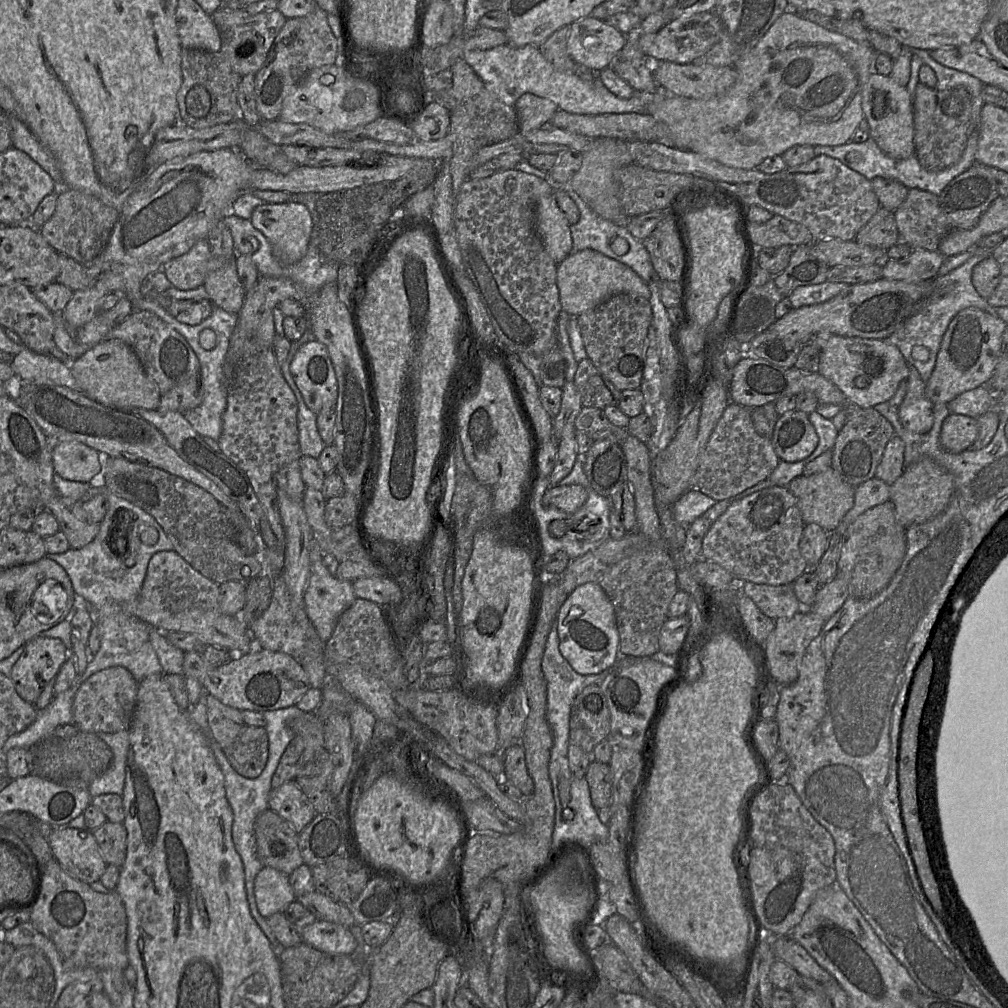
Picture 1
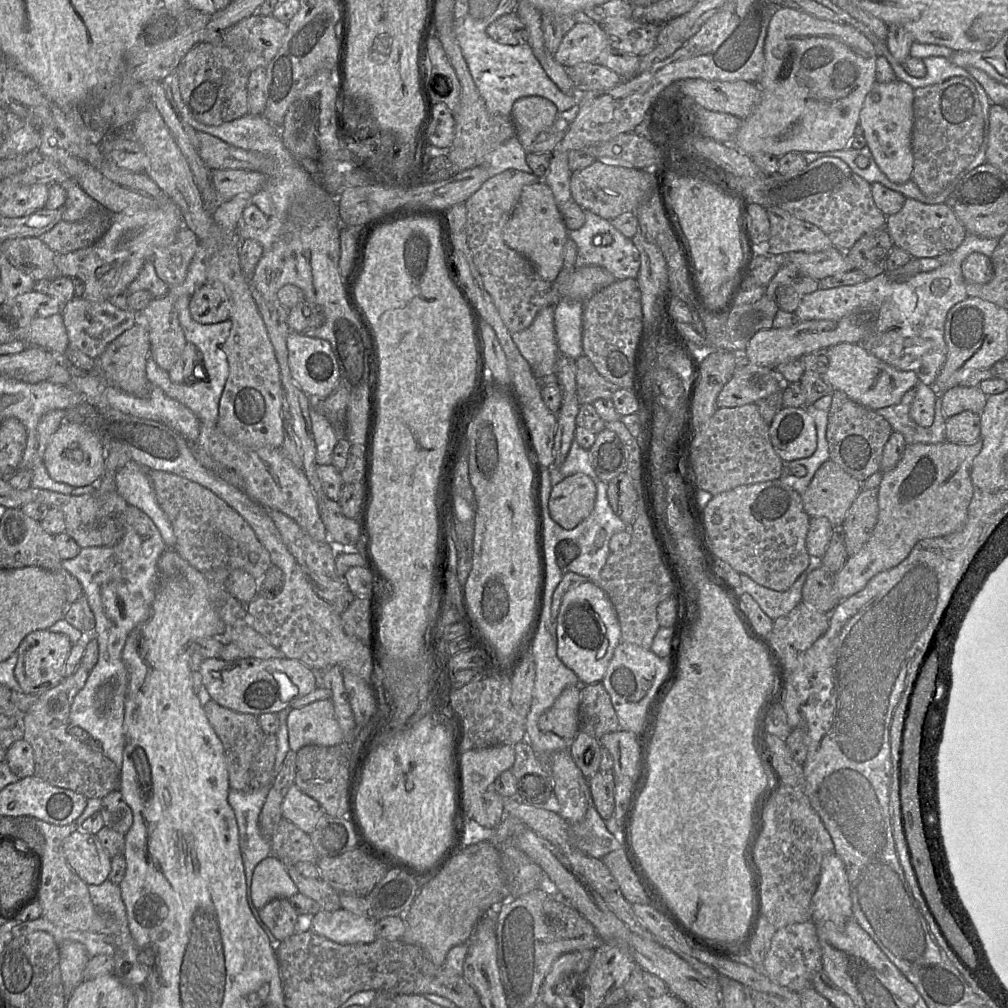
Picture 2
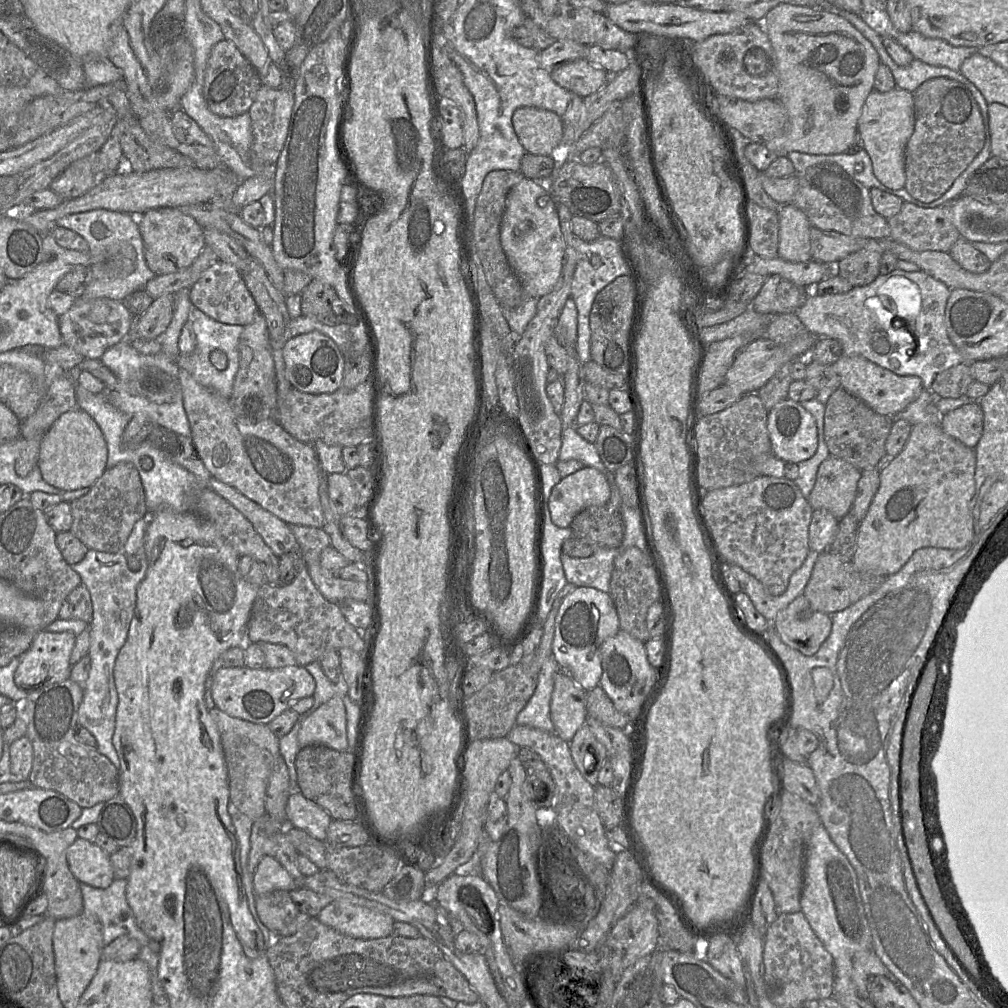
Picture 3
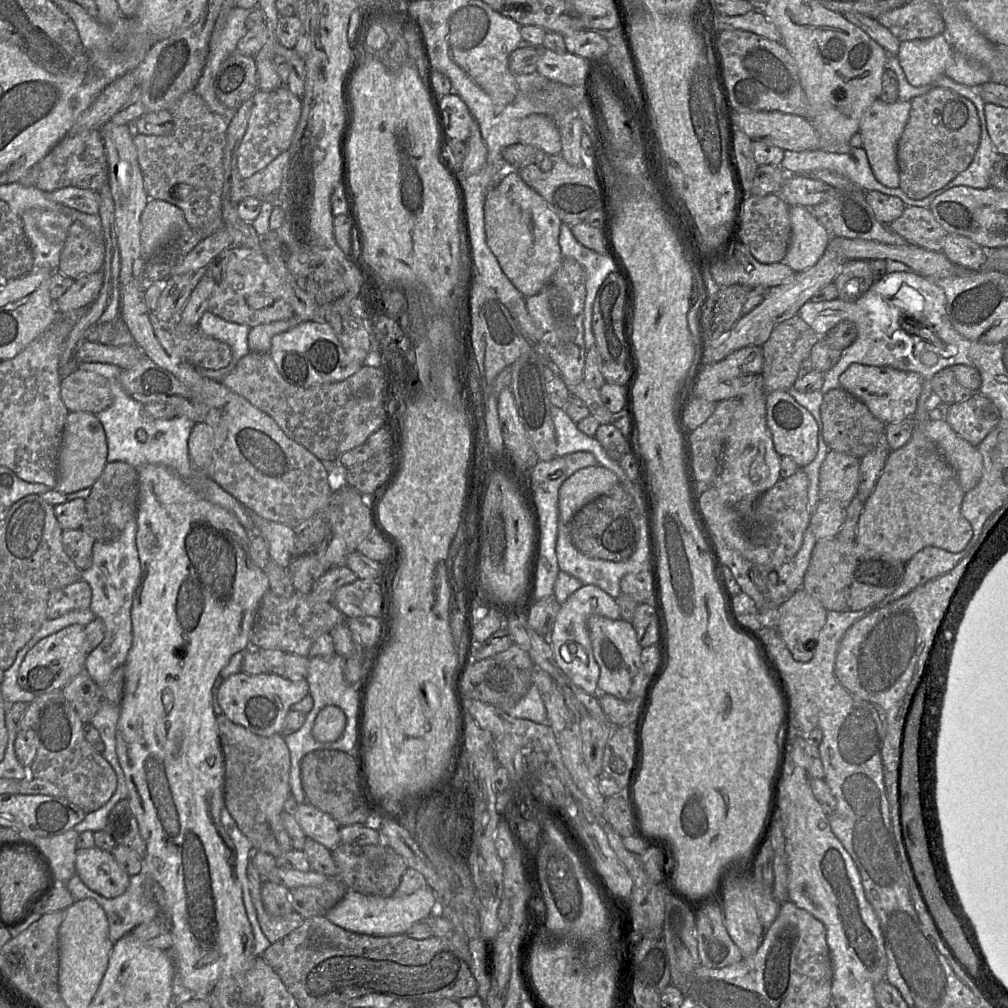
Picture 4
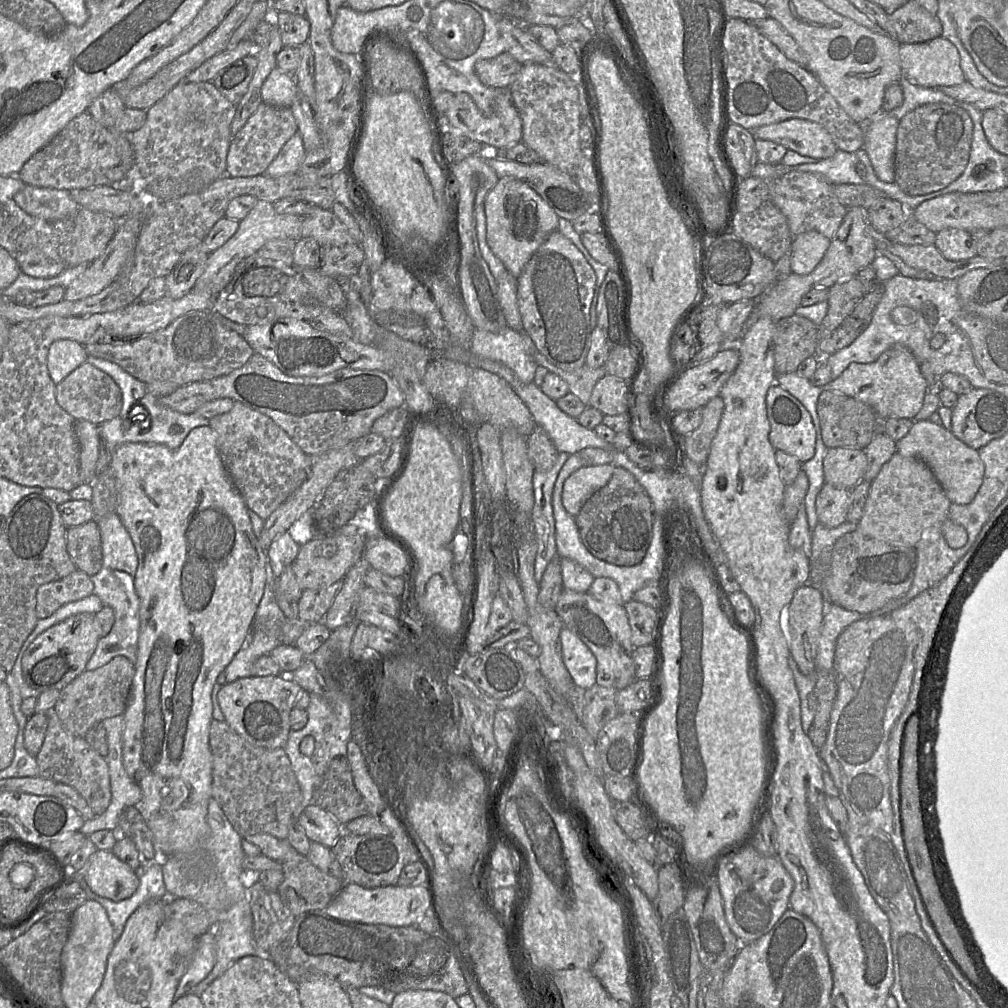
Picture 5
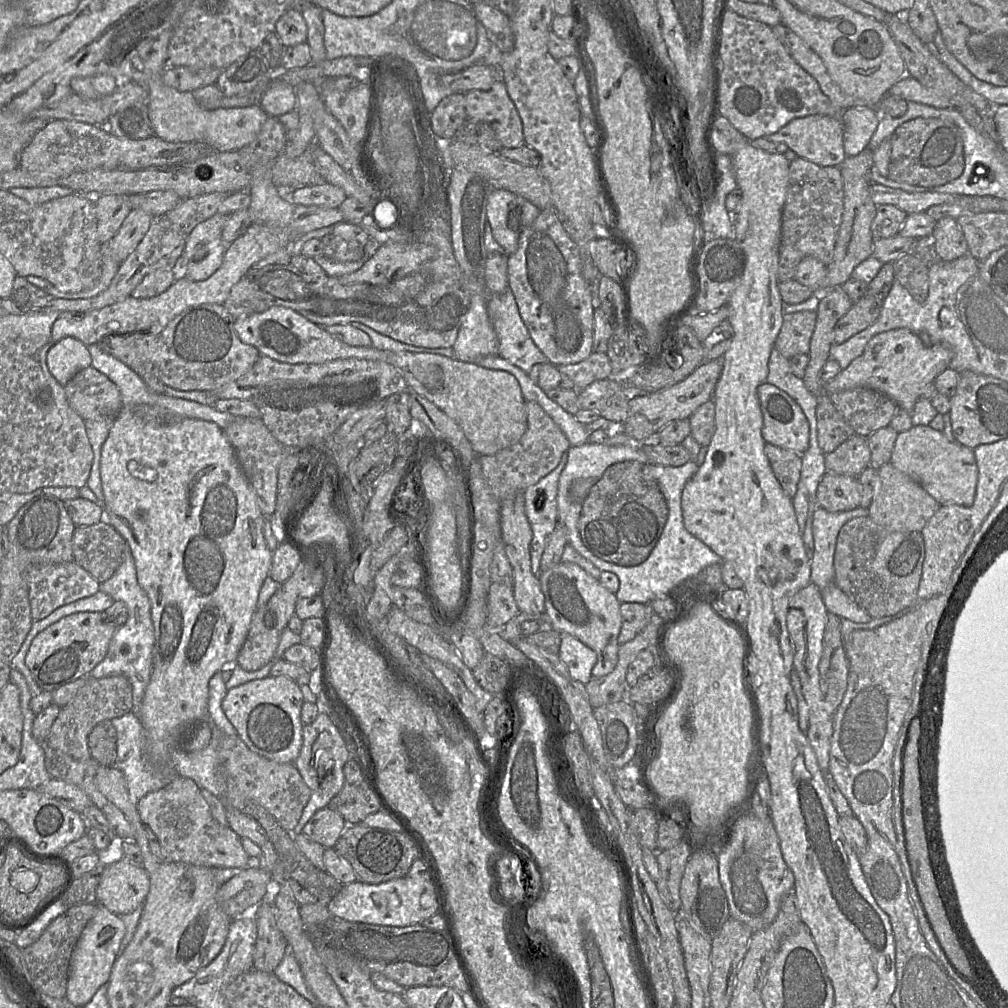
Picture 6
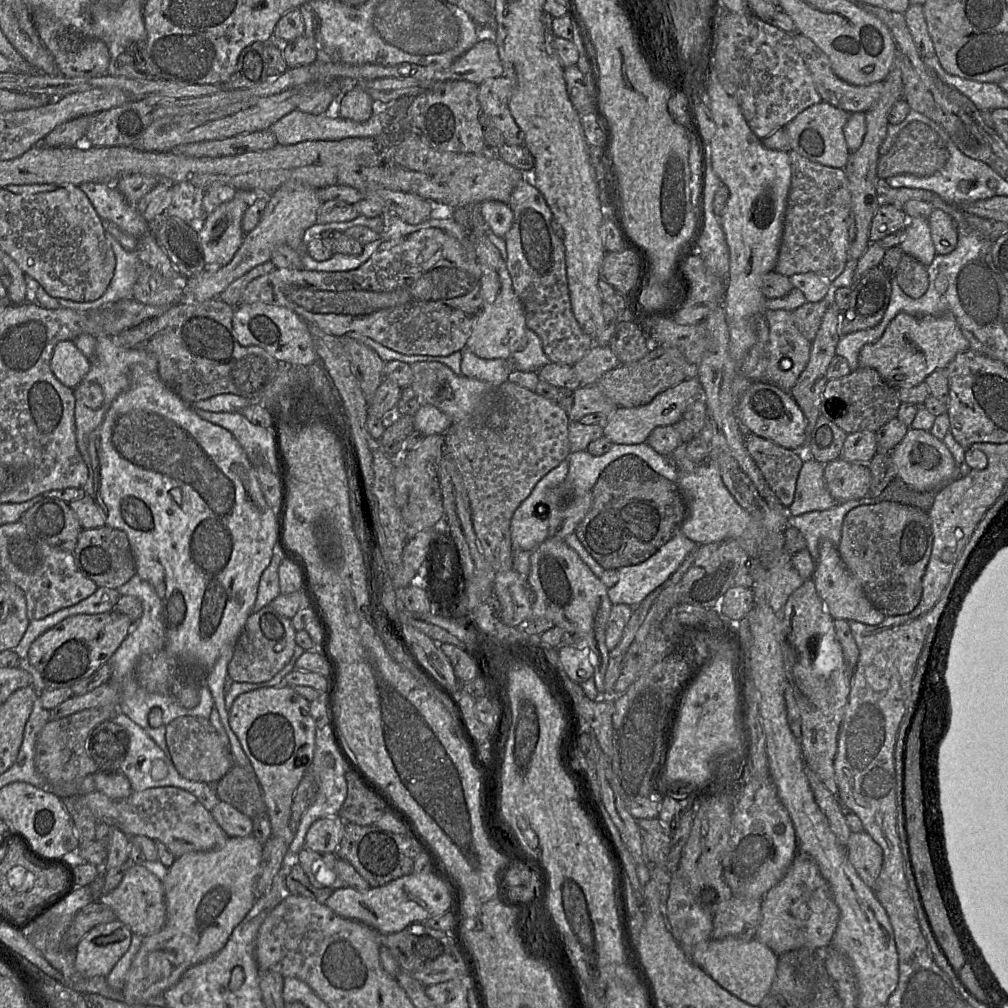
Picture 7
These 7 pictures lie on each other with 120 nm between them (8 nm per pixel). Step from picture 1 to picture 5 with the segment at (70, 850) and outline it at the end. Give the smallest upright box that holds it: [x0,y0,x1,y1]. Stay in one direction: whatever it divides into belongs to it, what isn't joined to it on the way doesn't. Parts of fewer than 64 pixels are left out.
[78,849,139,902]

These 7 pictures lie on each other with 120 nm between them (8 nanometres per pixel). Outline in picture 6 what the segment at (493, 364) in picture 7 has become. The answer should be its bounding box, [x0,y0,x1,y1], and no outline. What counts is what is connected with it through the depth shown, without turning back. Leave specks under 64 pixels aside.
[453,293,499,363]

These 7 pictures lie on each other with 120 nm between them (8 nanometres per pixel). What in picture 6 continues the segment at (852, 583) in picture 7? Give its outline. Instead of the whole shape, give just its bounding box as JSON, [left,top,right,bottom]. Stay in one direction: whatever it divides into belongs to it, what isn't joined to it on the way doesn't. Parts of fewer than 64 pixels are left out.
[821,582,873,623]

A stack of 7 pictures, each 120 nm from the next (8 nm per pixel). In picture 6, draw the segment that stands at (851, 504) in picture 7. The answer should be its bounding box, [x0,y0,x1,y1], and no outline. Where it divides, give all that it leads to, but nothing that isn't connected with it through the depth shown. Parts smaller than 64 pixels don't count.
[810,507,869,590]

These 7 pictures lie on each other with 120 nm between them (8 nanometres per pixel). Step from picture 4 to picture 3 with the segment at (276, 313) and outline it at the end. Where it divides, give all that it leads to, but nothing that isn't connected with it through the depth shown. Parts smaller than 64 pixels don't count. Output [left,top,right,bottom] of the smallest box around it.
[189,260,259,326]

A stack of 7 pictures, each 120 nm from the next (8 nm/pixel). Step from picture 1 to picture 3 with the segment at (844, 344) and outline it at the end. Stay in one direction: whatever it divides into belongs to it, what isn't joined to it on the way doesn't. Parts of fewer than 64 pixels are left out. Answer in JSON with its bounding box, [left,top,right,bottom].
[832,355,923,416]

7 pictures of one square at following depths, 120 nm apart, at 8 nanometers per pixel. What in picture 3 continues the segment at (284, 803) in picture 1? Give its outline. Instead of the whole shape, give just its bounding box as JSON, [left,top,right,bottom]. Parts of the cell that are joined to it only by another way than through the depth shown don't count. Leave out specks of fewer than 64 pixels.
[287,790,332,841]

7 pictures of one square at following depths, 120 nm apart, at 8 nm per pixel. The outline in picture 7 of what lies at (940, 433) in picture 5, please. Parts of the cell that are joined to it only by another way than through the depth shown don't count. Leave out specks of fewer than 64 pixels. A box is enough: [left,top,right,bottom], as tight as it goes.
[890,428,962,491]

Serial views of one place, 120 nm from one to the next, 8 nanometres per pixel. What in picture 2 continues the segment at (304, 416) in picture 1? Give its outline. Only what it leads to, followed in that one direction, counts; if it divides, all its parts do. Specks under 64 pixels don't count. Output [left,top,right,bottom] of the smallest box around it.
[309,399,338,465]

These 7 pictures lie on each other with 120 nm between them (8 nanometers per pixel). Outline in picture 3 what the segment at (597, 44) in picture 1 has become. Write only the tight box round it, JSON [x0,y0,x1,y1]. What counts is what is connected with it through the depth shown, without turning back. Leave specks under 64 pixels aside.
[538,40,586,73]

